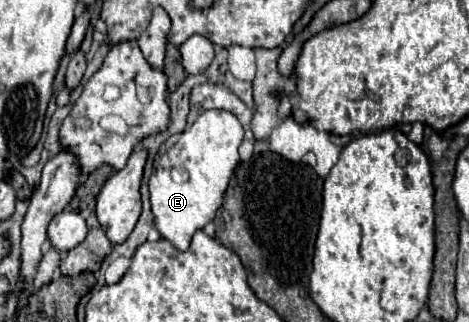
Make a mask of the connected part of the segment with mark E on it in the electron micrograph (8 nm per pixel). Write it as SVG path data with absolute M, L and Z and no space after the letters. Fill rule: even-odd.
M210 110L202 112L188 130L172 134L160 146L148 182L150 204L160 236L170 240L178 250L186 250L192 234L214 220L238 166L238 146L242 138L244 130L232 112Z

